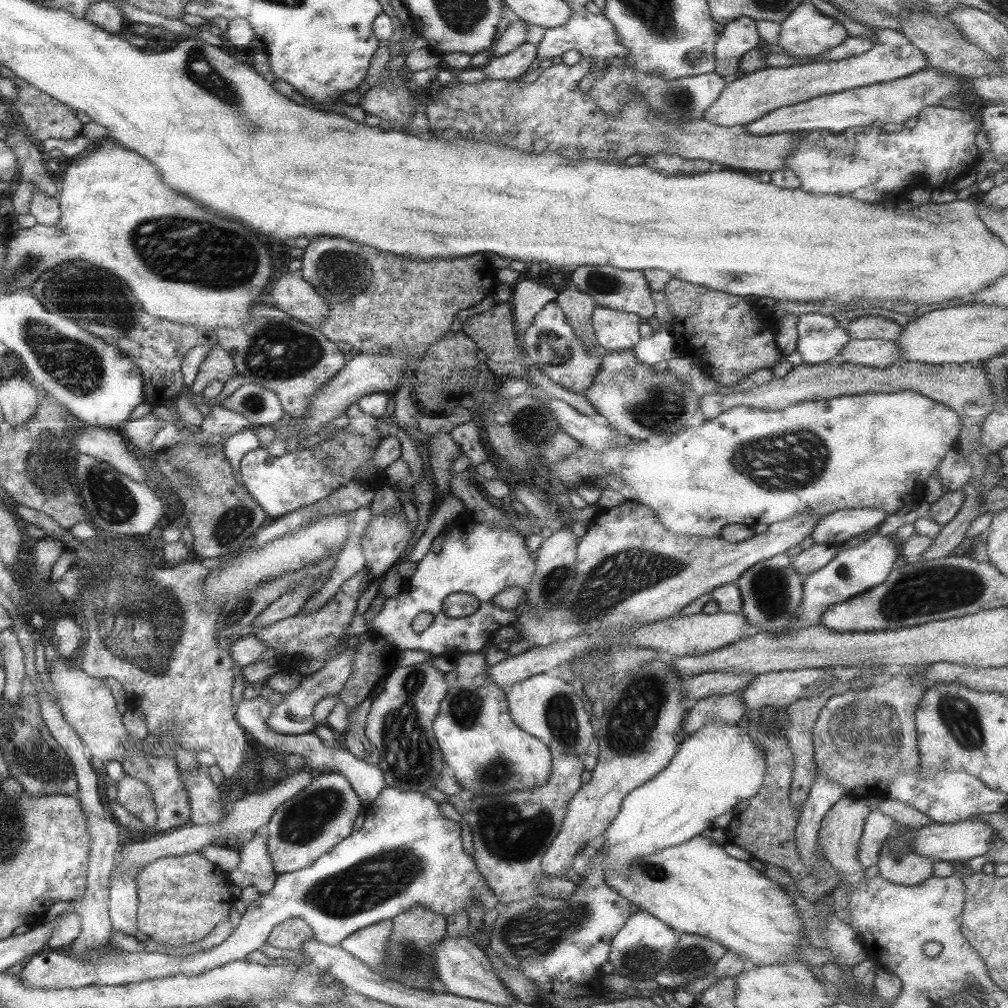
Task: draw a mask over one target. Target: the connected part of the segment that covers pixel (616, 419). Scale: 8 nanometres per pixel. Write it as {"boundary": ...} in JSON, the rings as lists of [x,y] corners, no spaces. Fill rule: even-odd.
{"boundary":[[[632,348],[606,353],[585,394],[595,412],[604,416],[613,430],[624,430],[635,441],[656,440],[661,445],[682,430],[696,428],[705,422],[700,408],[701,397],[692,387],[679,380],[672,371],[657,372],[652,365],[640,362]]]}

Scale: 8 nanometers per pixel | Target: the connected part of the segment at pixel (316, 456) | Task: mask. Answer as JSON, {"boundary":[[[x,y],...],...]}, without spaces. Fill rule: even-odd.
{"boundary":[[[351,404],[345,413],[350,418],[350,422],[348,422],[346,428],[343,428],[342,432],[338,432],[332,438],[322,440],[309,448],[299,449],[298,445],[295,444],[284,455],[274,457],[268,454],[267,449],[258,447],[244,455],[244,458],[240,461],[243,485],[268,516],[277,519],[330,496],[332,491],[335,491],[338,487],[346,486],[349,482],[360,482],[357,468],[361,468],[372,458],[383,436],[380,432],[376,432],[376,417],[364,414],[356,404]],[[327,458],[329,458],[329,467],[323,465]]]}

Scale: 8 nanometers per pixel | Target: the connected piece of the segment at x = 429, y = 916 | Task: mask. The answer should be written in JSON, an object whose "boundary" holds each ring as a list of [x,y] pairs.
{"boundary":[[[414,907],[395,916],[391,921],[392,930],[385,948],[385,963],[380,972],[382,977],[388,976],[388,979],[410,988],[446,993],[445,986],[436,974],[433,955],[435,944],[447,936],[445,917],[424,907]]]}

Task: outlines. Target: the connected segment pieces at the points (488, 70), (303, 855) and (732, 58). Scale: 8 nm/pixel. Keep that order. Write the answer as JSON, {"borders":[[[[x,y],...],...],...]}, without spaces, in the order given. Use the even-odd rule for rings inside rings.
{"borders":[[[[526,42],[504,56],[491,58],[482,66],[483,73],[490,80],[515,80],[526,74],[536,57],[537,45]]],[[[318,773],[312,782],[274,810],[264,826],[267,847],[278,875],[310,866],[353,833],[361,800],[348,779],[337,773]]],[[[742,16],[739,21],[723,25],[724,31],[715,42],[713,57],[715,73],[727,79],[736,77],[740,59],[753,48],[761,46],[762,38],[756,29],[756,20]]]]}

